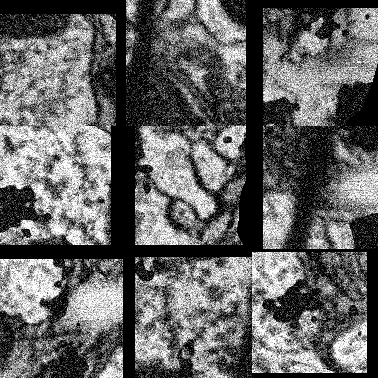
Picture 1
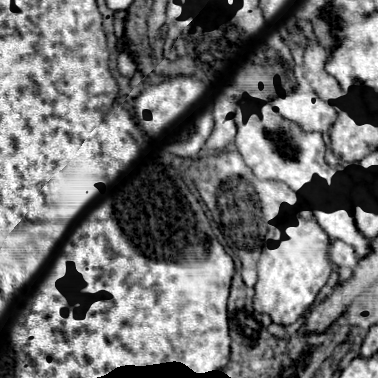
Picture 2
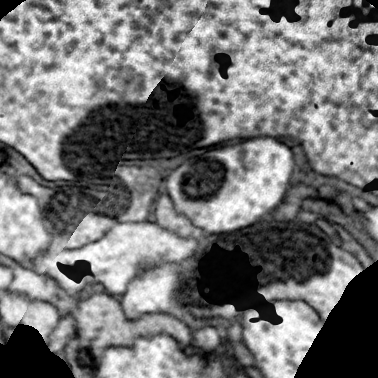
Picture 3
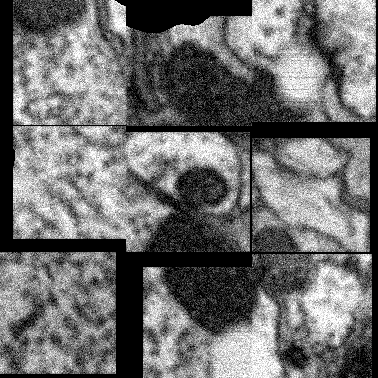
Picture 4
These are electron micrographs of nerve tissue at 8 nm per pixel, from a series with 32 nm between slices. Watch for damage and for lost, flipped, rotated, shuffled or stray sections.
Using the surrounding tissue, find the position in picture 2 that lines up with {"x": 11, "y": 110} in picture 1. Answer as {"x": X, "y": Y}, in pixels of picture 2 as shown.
{"x": 147, "y": 335}

